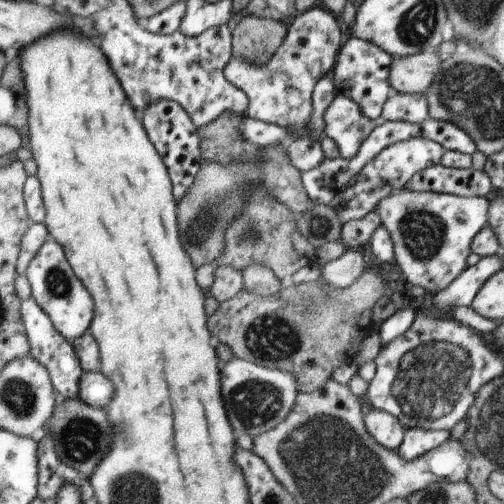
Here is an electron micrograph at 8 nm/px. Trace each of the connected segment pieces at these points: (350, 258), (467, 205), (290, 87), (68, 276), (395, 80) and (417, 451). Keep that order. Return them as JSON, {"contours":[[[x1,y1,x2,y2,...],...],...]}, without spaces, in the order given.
{"contours":[[[346,248,339,258,323,264,320,268,320,279,331,284,333,288,342,290,357,282,367,265,358,249]],[[406,186,380,200,374,210,381,220,381,226,390,233,394,260,407,282,411,287,419,286,427,292,433,292,433,295,449,287,462,274,474,236,487,227,489,222,486,197,463,198,447,193,415,192]],[[316,4,288,21,282,46,269,62,251,64,245,58,230,58,222,73,225,80,247,96,248,105,244,115,289,130,293,140,301,137,313,139,311,118,314,86,334,68,337,50,341,46,341,33,341,25,337,24,337,20]],[[51,237,43,242,35,256,29,260,25,270,25,278,29,281,31,297,35,304,49,317,53,328,72,342,85,334,93,316,93,302,81,282,73,276,61,246]],[[417,53,405,58,395,59,390,64,390,86,407,94,425,93,433,82,435,62,439,66,439,58,435,54]],[[423,428,406,429,405,438,402,439,401,446,396,448,406,460,417,459,418,456,425,455,431,449,438,447,450,438,450,430,427,430]]]}

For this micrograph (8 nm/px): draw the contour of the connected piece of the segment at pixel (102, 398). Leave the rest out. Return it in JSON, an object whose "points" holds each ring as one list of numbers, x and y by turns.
{"points":[[99,371,81,372,77,398,93,408,103,409,111,400,111,382]]}

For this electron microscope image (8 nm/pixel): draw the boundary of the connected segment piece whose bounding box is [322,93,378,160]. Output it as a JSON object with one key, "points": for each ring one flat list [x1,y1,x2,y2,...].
{"points":[[336,93,323,112,322,134,335,142,339,157,349,160,357,154,361,142,377,124,378,121,365,118,355,102]]}

